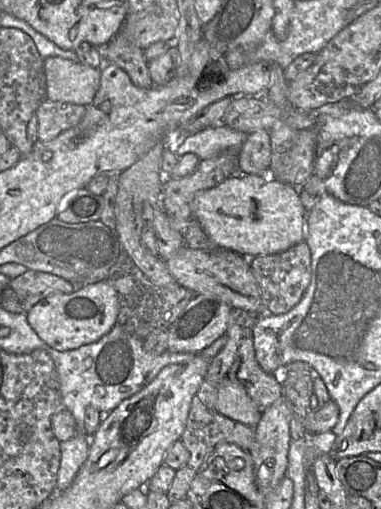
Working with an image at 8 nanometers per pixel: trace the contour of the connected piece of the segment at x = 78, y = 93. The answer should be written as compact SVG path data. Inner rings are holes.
M51 56L44 59L46 99L87 106L100 86L101 68Z

